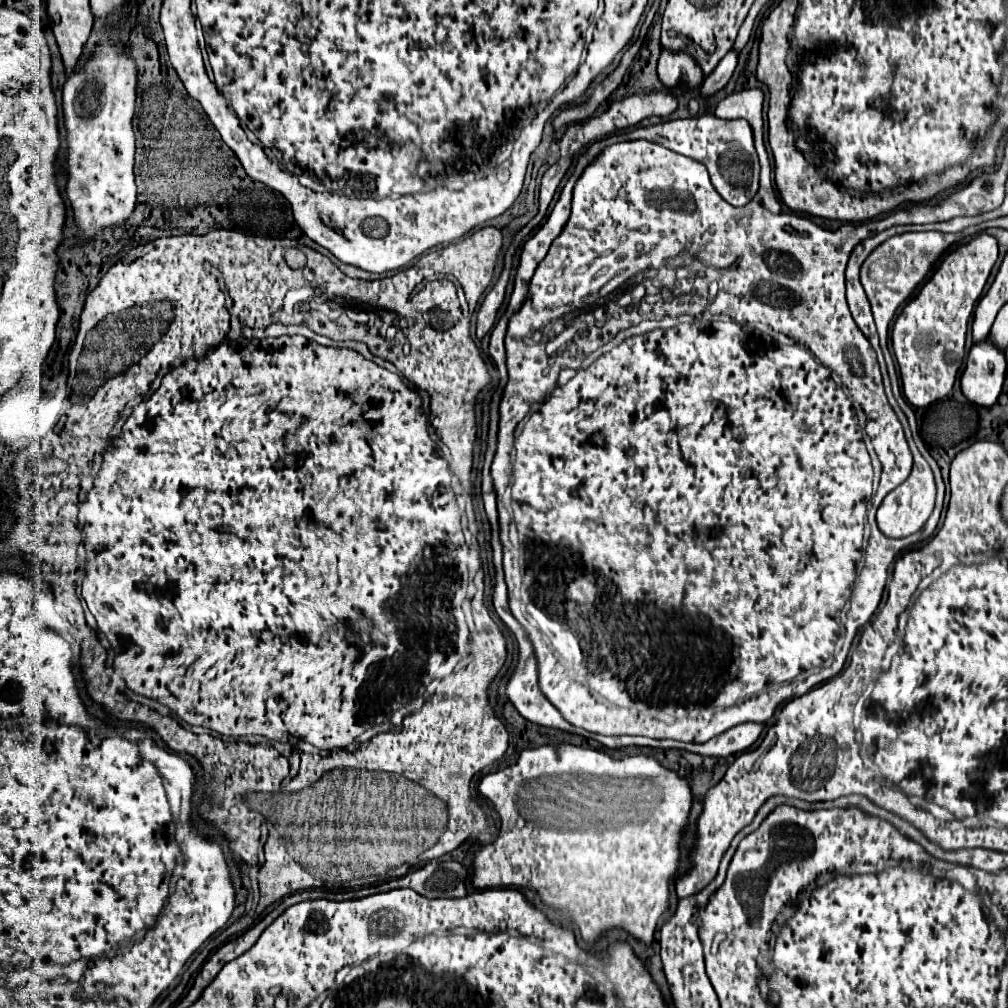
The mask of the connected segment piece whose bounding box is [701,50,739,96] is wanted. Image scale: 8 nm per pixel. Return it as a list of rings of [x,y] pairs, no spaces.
[[[729,50],[725,54],[725,58],[717,64],[717,68],[703,80],[703,86],[701,86],[701,94],[703,96],[715,94],[717,90],[721,90],[729,82],[731,74],[733,74],[733,70],[737,66],[737,54],[739,54],[737,50]]]

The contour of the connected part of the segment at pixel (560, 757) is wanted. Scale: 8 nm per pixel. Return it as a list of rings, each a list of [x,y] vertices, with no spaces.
[[[563,742],[563,744],[543,744],[537,748],[525,748],[519,756],[519,760],[513,766],[507,766],[503,770],[487,774],[479,784],[479,794],[493,804],[497,814],[501,816],[501,830],[499,836],[481,846],[473,856],[473,876],[471,882],[475,888],[525,888],[533,890],[541,902],[555,912],[563,914],[563,920],[569,920],[571,924],[579,926],[579,934],[587,946],[597,944],[597,934],[607,932],[611,928],[623,928],[627,934],[637,938],[641,944],[651,948],[655,940],[655,930],[661,920],[661,916],[669,910],[669,884],[677,878],[679,872],[679,860],[681,860],[681,840],[683,832],[687,828],[687,816],[691,812],[691,786],[685,778],[681,778],[677,772],[665,768],[655,758],[639,754],[638,756],[626,756],[623,759],[614,759],[611,755],[601,750],[593,750],[583,746],[575,746]]]

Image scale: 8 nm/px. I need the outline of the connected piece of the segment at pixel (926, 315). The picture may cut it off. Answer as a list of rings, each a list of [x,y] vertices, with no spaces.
[[[987,232],[977,234],[943,256],[933,276],[911,298],[893,324],[893,352],[899,364],[904,396],[915,408],[944,399],[955,384],[965,358],[965,336],[969,318],[979,302],[983,286],[997,260],[997,240]]]

